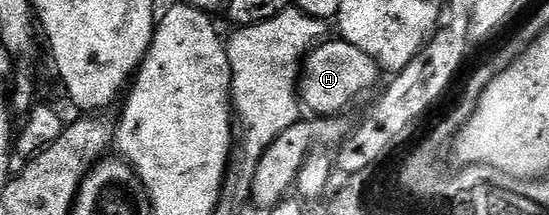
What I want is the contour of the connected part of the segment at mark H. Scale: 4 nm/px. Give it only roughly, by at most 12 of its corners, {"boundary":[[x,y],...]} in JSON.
{"boundary":[[322,40],[299,74],[304,108],[341,113],[377,81],[371,55]]}

